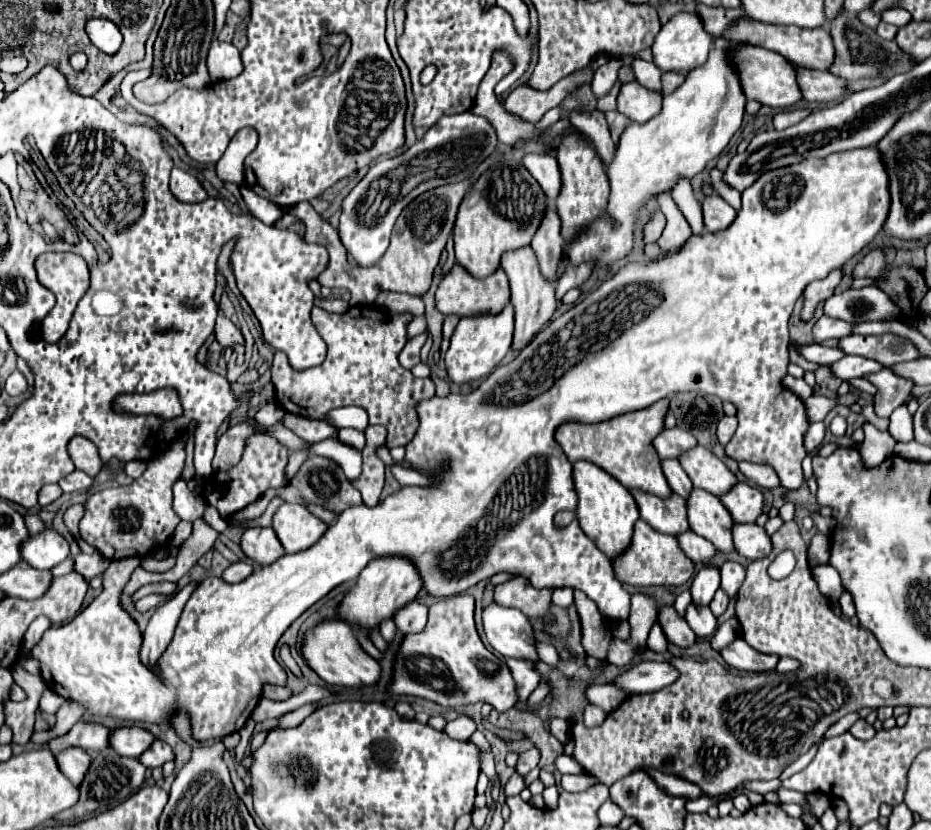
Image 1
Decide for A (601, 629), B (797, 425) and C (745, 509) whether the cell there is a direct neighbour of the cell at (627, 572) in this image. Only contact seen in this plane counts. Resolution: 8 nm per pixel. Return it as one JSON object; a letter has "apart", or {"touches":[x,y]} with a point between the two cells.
{"A":"apart","B":{"touches":[614,574]},"C":"apart"}

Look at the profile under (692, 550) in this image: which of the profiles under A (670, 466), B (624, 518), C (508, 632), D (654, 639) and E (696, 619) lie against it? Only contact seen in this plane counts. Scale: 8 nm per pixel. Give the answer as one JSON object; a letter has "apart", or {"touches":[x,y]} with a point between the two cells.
{"A":"apart","B":"apart","C":"apart","D":"apart","E":"apart"}

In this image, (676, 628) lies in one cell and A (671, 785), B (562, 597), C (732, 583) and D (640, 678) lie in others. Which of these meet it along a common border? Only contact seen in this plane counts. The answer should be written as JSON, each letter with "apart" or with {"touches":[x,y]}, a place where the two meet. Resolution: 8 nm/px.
{"A":"apart","B":"apart","C":"apart","D":"apart"}

